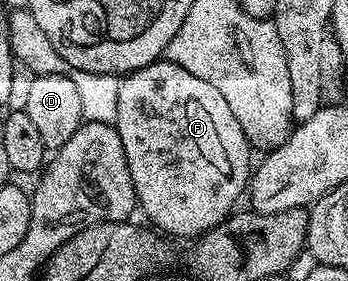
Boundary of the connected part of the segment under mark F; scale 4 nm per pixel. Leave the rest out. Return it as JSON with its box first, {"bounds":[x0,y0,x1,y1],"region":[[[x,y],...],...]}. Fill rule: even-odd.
{"bounds":[114,59,253,239],"region":[[[160,59],[152,65],[134,69],[120,80],[114,127],[121,135],[121,147],[125,147],[138,208],[141,213],[143,209],[156,230],[164,229],[159,230],[164,234],[195,239],[208,233],[231,216],[238,206],[235,204],[239,196],[242,193],[244,196],[248,188],[253,172],[253,149],[237,115],[233,115],[233,107],[225,103],[217,87],[205,83],[205,79],[197,79],[197,75],[189,75],[189,71],[185,71],[185,67],[177,67],[177,63]]]}

